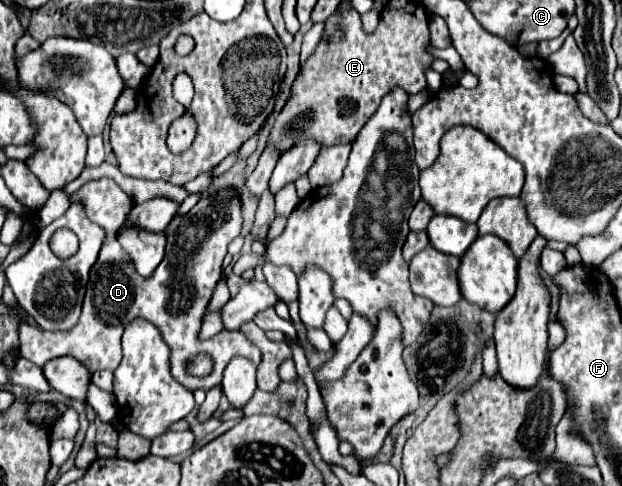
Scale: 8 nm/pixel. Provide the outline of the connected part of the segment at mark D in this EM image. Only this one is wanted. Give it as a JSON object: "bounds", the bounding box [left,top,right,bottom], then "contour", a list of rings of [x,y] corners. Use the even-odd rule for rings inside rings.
{"bounds":[21,178,259,390],"contour":[[[111,178],[91,180],[81,186],[71,200],[81,200],[91,222],[105,230],[105,242],[99,252],[99,260],[91,268],[91,278],[87,284],[87,294],[83,302],[83,312],[79,322],[71,330],[47,332],[37,326],[21,324],[21,356],[37,366],[59,358],[73,356],[81,360],[91,372],[95,370],[115,370],[121,362],[121,334],[129,320],[145,316],[153,320],[161,330],[163,339],[171,349],[171,374],[187,390],[211,390],[221,384],[221,376],[227,360],[233,356],[245,356],[259,364],[259,348],[241,330],[223,330],[207,340],[199,338],[203,316],[213,290],[221,278],[223,258],[227,254],[229,242],[241,234],[243,226],[243,206],[239,192],[235,188],[221,188],[209,196],[203,196],[187,214],[175,216],[167,226],[167,250],[165,258],[153,276],[143,278],[137,274],[133,262],[117,240],[117,232],[123,226],[133,200],[115,184]],[[197,352],[207,352],[215,366],[213,372],[197,378],[187,374],[186,362]]]}

